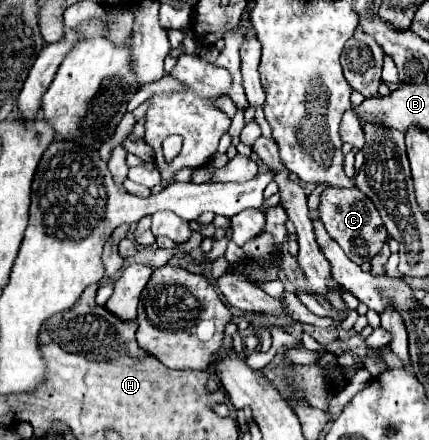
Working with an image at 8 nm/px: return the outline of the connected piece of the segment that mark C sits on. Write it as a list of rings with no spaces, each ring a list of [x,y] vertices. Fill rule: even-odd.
[[[326,188],[320,194],[318,212],[328,234],[340,244],[344,254],[358,266],[370,262],[388,240],[388,232],[380,220],[378,210],[374,208],[372,200],[366,194],[362,194],[358,188]]]

